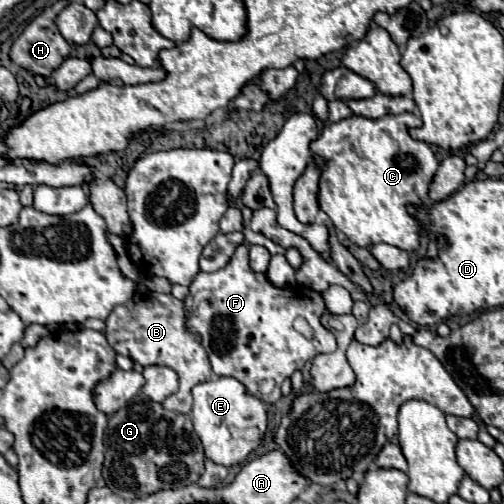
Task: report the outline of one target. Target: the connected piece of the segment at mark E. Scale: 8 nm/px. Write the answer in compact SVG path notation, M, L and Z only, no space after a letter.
M217 377L205 383L199 383L193 387L193 409L191 409L191 421L195 427L195 433L199 435L205 457L211 459L217 465L235 467L243 463L249 455L251 443L243 437L245 431L257 429L257 447L261 445L261 439L267 431L267 409L261 399L255 395L247 395L245 387L233 379L233 377Z

